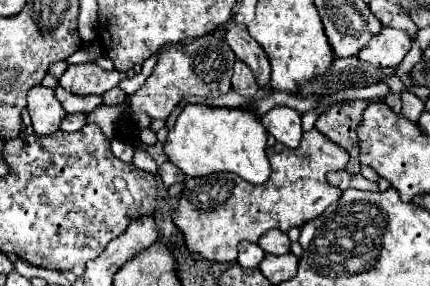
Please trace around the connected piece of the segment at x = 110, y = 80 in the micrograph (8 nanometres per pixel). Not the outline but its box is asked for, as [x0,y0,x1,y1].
[59,62,127,96]

